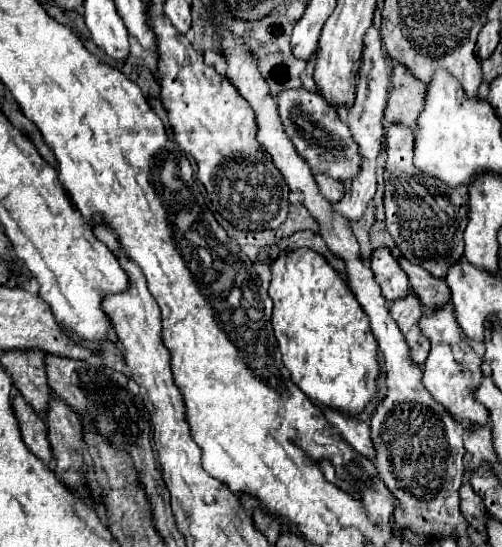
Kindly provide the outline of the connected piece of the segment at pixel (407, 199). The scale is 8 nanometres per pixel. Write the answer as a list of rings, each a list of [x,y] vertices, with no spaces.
[[[406,126],[386,128],[386,168],[384,168],[384,208],[386,228],[398,250],[414,264],[422,264],[432,276],[444,278],[448,268],[462,258],[464,228],[468,224],[468,186],[450,190],[438,178],[422,174],[414,162],[414,136]]]

